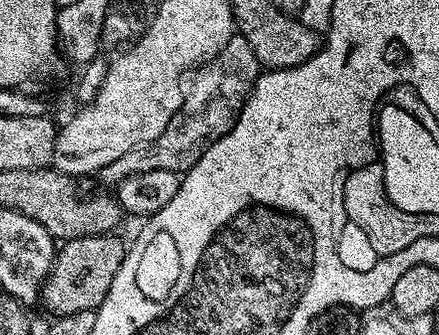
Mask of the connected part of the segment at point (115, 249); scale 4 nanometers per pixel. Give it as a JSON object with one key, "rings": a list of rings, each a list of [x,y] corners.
{"rings":[[[118,234],[94,235],[80,239],[68,239],[56,250],[55,259],[48,275],[44,277],[41,303],[48,307],[52,316],[58,317],[69,313],[95,311],[105,301],[109,293],[109,285],[113,285],[113,277],[117,277],[117,269],[121,269],[121,261],[127,255],[127,247],[118,239]]]}

